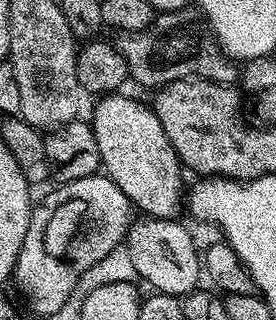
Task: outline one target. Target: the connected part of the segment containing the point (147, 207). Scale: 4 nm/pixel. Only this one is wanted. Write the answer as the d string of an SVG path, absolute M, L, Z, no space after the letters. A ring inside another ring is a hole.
M126 93L104 95L95 102L98 104L94 107L92 126L96 145L100 145L102 167L143 216L173 220L177 216L174 214L184 207L183 164L153 109L122 94Z

